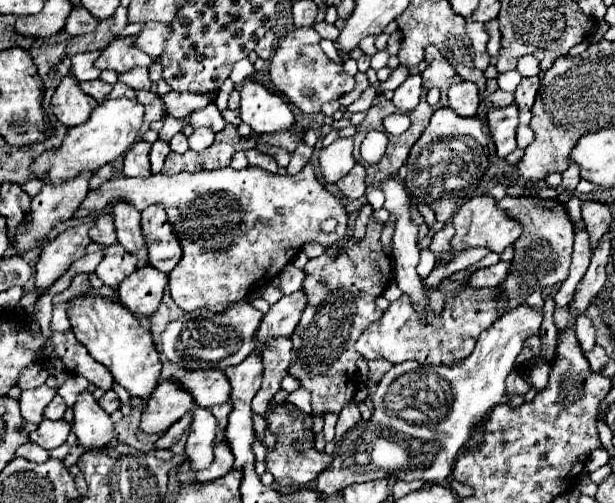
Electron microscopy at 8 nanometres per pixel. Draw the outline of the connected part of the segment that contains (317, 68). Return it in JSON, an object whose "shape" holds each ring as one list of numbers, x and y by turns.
{"shape":[[301,27,287,33,277,51,269,61,269,73,273,85,303,113,319,113,321,105,341,95,349,93,355,87,355,79,345,73,343,65,331,61,319,47,319,33,313,27]]}

